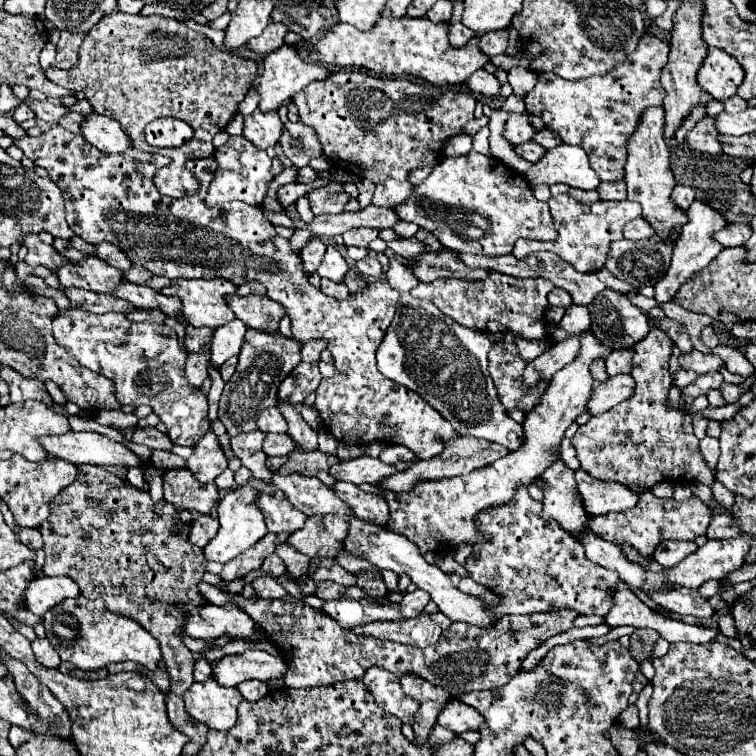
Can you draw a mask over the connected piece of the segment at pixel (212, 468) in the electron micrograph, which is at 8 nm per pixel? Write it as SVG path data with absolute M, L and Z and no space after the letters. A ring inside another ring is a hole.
M212 429L196 441L194 453L186 459L186 467L202 483L214 481L218 473L222 473L228 467L228 459L222 453L222 445L218 437L212 433Z

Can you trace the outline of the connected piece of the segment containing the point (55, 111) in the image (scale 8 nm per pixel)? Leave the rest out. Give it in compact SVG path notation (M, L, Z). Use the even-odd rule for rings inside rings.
M24 99L22 103L28 103L28 107L34 111L34 115L42 121L48 121L48 123L56 123L62 115L68 113L68 109L64 105L54 105L50 101L36 101L36 99Z

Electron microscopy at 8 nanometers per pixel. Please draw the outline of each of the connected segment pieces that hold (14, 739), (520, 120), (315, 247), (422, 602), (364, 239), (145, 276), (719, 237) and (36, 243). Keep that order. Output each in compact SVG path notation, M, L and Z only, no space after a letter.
M12 725L10 727L10 743L12 743L12 747L22 745L22 741L28 741L28 737L30 737L30 731L20 729L18 725Z
M512 113L506 121L506 129L502 135L506 137L506 141L510 145L516 147L516 145L522 145L526 141L532 141L534 133L536 133L536 129L528 123L528 113L522 113L522 115Z
M318 239L318 241L310 241L310 245L306 245L306 249L302 249L302 267L304 267L304 275L310 277L312 273L316 273L318 265L322 263L326 245Z
M414 589L412 593L404 593L402 601L400 601L400 613L404 619L410 619L410 617L418 617L424 607L428 605L430 597L426 597L426 591L422 589Z
M350 229L342 235L344 247L368 247L372 239L378 237L376 229Z
M132 265L128 271L122 271L122 277L130 283L144 285L148 279L152 279L152 273L148 269L142 269L142 265Z
M746 223L726 225L724 229L716 231L712 237L722 247L738 247L738 245L742 245L742 241L748 241L750 239L750 227Z
M28 233L22 239L22 245L28 249L28 255L26 255L26 263L28 265L44 265L50 271L56 271L56 269L60 269L68 261L66 257L58 255L58 251L52 245L42 243L38 239L38 233Z

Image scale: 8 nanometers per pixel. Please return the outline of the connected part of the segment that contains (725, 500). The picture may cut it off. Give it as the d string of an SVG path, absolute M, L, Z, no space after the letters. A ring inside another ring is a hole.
M715 479L715 483L712 486L712 491L715 499L725 507L731 507L735 501L735 495L728 491L724 485L720 482L717 482Z

